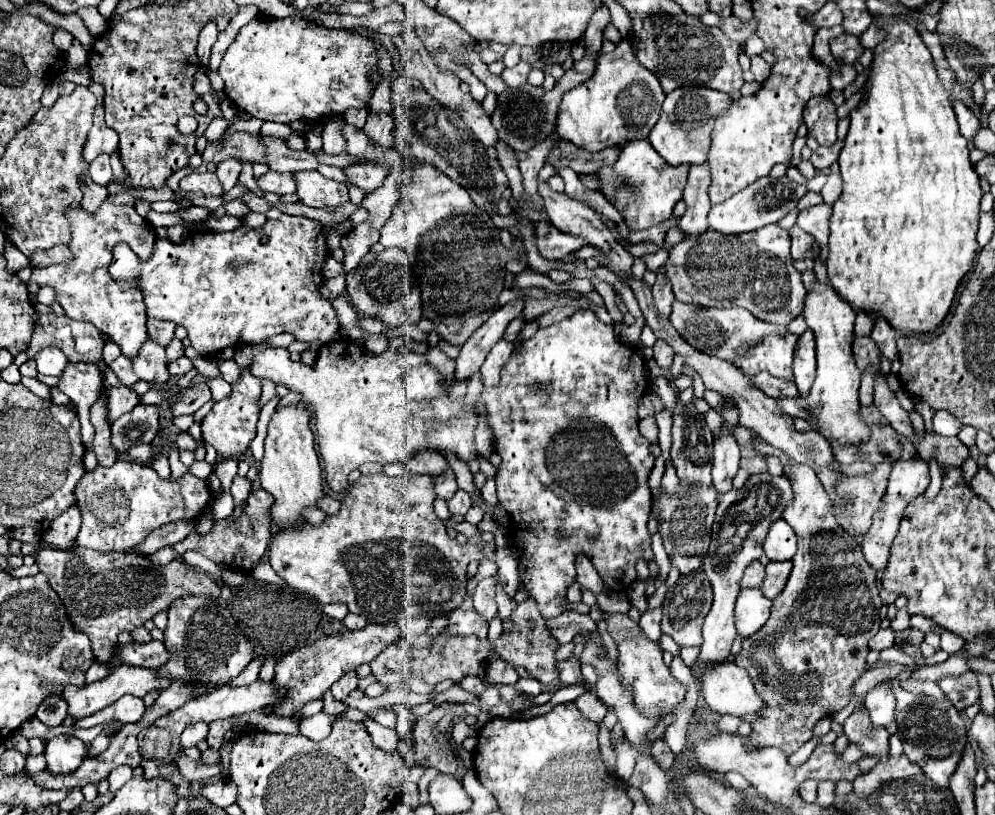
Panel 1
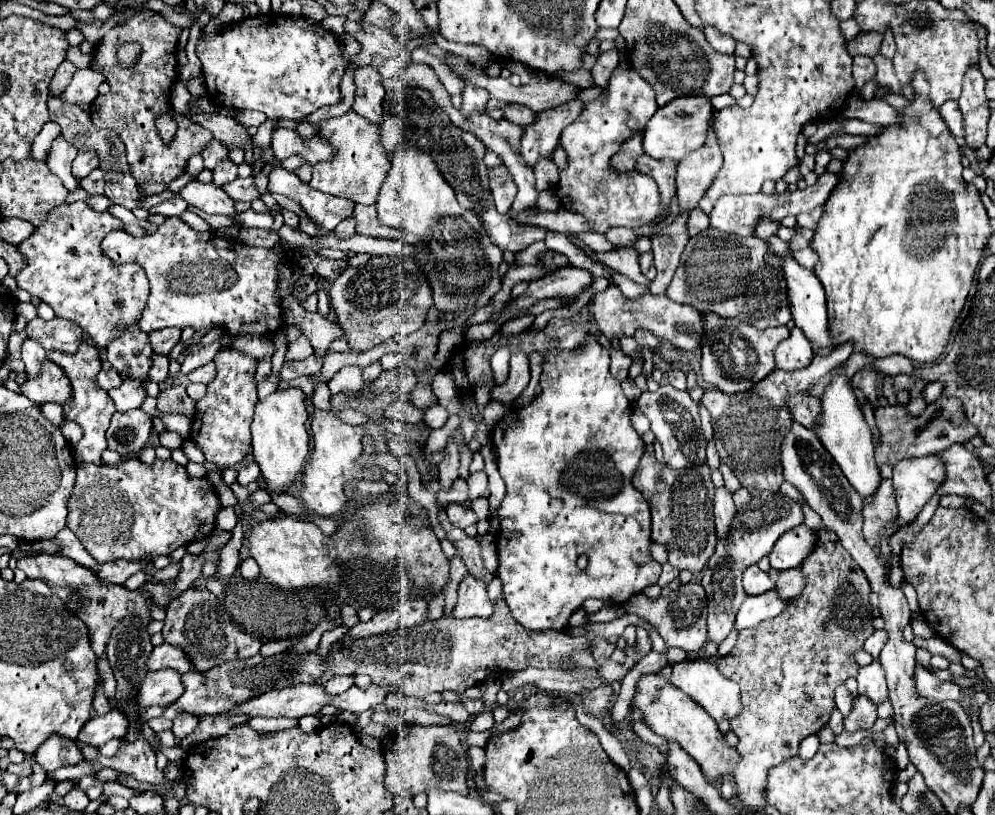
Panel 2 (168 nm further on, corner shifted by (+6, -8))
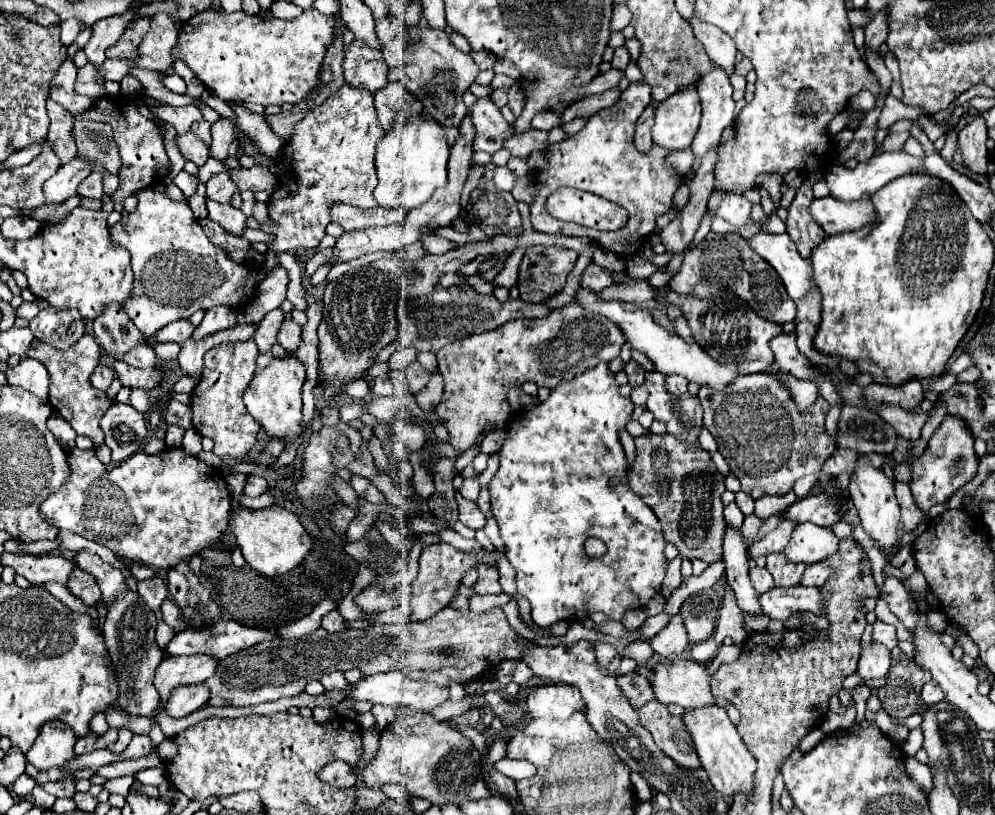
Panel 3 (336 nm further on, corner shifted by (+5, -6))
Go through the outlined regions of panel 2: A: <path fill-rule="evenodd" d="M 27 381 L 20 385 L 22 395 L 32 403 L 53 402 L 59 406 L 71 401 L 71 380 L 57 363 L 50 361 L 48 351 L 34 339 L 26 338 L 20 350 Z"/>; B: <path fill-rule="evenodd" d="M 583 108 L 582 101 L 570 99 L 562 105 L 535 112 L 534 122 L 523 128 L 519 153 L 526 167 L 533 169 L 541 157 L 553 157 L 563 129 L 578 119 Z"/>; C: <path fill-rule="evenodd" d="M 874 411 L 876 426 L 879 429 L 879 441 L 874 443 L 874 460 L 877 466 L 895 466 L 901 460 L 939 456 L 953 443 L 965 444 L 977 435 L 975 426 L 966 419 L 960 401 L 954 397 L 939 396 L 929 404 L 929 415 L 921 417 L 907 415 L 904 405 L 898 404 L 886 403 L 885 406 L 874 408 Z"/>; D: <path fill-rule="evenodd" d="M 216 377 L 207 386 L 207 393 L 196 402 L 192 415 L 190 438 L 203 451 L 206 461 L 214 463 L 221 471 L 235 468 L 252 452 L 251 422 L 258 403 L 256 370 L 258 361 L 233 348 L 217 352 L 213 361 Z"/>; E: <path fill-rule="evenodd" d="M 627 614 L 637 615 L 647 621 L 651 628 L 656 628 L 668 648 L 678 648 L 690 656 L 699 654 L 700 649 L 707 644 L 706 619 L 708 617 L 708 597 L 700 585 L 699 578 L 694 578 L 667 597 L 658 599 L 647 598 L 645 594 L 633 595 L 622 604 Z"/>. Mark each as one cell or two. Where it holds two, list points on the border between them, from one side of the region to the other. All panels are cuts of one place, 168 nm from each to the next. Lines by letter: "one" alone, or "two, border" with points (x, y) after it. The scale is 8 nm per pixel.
A: two, border (49, 360), (39, 369), (39, 373), (34, 378), (27, 380)
B: one
C: one
D: one
E: one

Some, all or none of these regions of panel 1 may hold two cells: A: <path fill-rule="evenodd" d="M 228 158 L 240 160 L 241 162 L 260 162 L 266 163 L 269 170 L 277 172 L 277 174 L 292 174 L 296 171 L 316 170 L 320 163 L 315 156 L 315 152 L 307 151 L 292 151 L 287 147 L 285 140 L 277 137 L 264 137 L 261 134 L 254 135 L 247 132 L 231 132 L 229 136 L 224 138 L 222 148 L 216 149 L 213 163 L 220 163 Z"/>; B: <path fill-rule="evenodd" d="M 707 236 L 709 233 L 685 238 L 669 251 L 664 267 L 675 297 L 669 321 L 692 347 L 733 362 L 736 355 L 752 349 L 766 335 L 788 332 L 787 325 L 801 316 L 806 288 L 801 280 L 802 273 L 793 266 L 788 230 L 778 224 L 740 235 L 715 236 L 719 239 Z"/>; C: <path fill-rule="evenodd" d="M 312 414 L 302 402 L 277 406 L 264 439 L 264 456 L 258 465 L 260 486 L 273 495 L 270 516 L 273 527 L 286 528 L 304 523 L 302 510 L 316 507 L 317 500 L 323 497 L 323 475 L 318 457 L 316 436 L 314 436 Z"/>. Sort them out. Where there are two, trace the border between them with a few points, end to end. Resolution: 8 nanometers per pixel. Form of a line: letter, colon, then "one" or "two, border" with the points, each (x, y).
A: two, border (258, 135), (257, 137), (265, 147), (264, 156), (266, 162)
B: two, border (675, 300), (695, 302), (701, 306), (738, 306), (761, 320), (786, 326)
C: one

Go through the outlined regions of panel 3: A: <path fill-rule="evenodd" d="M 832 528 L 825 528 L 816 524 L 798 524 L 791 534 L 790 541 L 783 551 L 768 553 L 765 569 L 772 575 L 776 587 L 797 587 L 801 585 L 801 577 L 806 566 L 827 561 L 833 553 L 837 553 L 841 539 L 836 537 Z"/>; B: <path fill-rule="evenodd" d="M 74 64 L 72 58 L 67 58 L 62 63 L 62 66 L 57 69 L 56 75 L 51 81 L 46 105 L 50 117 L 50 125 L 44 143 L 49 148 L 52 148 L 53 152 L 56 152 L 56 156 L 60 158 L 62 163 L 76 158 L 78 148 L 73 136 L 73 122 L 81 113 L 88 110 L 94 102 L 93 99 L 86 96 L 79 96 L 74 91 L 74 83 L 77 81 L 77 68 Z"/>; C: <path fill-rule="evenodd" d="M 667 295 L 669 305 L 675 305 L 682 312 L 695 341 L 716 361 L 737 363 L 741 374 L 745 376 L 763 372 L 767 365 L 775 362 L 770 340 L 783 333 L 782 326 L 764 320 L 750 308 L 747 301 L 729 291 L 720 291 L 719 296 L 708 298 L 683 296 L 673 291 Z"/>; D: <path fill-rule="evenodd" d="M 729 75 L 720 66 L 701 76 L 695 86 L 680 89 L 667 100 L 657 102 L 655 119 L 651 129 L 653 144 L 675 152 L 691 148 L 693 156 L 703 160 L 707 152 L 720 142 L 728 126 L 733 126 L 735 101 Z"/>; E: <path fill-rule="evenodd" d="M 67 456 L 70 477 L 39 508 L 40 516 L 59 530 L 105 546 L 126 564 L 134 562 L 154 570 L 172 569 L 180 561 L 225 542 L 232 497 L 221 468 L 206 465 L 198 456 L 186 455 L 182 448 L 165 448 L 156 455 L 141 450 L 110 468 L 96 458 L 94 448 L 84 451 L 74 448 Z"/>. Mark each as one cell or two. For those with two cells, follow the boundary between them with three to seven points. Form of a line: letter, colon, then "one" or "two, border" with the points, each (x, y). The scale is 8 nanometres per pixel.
A: two, border (783, 550), (784, 555), (789, 560), (803, 562), (806, 565)
B: two, border (49, 96), (59, 102), (75, 117)
C: one
D: two, border (695, 86), (700, 99), (701, 112), (700, 122), (693, 136), (691, 147)
E: one

